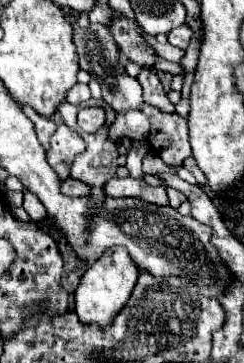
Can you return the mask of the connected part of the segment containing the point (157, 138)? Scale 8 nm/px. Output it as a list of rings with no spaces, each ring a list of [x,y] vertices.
[[[141,105],[141,111],[149,117],[151,123],[147,143],[153,153],[157,153],[165,165],[183,165],[183,161],[191,157],[187,121],[177,113],[163,113],[151,105]]]

